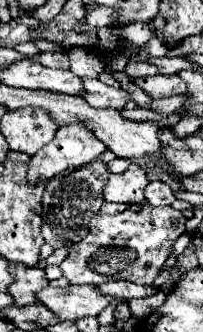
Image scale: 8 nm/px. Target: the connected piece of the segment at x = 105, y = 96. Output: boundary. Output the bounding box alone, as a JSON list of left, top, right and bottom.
[82,77,130,109]

